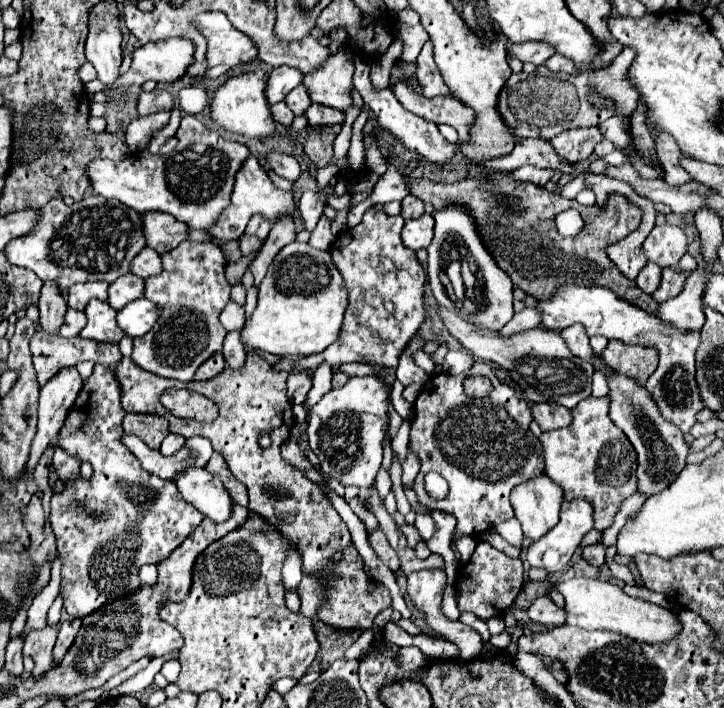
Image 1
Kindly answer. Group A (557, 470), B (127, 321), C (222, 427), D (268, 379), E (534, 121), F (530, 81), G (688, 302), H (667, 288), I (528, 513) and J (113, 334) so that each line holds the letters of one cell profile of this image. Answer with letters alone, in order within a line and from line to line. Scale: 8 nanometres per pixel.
A
B
C D
E F
G
H
I
J

